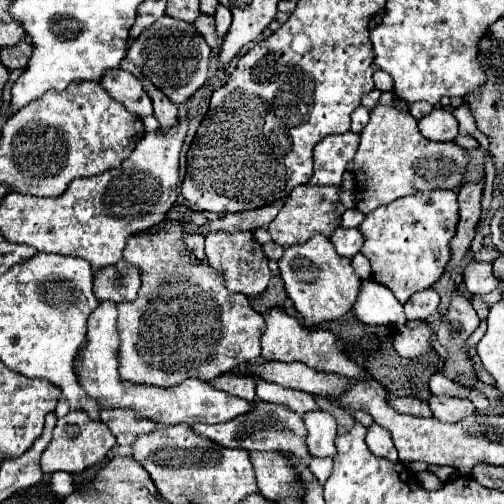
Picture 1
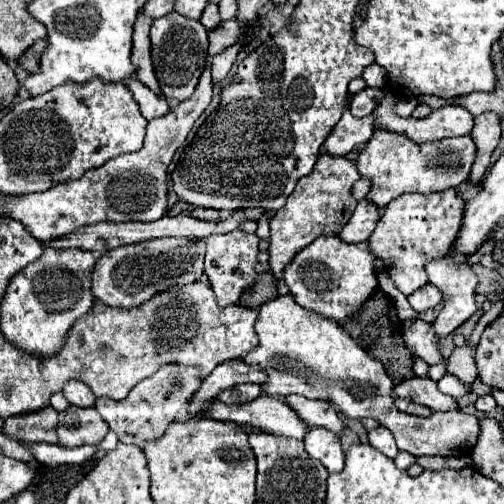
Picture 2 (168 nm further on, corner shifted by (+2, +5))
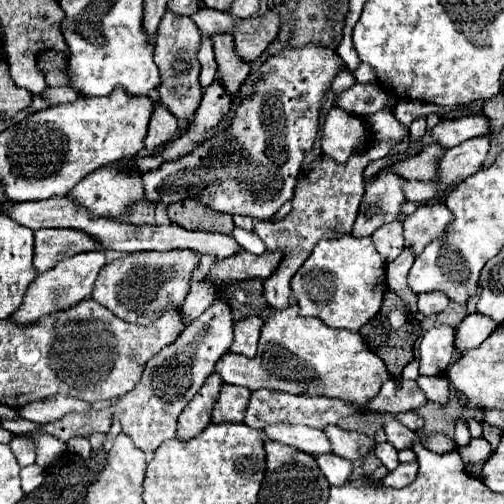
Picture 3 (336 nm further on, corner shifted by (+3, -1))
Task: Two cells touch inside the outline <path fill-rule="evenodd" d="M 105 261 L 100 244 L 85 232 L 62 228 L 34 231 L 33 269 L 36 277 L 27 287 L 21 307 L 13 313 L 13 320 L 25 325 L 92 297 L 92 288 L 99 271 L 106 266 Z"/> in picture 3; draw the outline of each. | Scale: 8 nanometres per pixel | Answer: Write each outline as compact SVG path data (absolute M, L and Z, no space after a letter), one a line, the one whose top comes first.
M45 228L34 231L33 269L36 275L68 260L80 252L100 249L100 244L85 232L73 229Z
M102 249L89 252L80 252L63 260L59 265L36 275L33 282L27 287L21 307L13 313L15 323L28 324L35 322L47 314L54 314L66 310L75 304L92 297L92 288L97 280L97 275L103 266L106 266L106 257Z

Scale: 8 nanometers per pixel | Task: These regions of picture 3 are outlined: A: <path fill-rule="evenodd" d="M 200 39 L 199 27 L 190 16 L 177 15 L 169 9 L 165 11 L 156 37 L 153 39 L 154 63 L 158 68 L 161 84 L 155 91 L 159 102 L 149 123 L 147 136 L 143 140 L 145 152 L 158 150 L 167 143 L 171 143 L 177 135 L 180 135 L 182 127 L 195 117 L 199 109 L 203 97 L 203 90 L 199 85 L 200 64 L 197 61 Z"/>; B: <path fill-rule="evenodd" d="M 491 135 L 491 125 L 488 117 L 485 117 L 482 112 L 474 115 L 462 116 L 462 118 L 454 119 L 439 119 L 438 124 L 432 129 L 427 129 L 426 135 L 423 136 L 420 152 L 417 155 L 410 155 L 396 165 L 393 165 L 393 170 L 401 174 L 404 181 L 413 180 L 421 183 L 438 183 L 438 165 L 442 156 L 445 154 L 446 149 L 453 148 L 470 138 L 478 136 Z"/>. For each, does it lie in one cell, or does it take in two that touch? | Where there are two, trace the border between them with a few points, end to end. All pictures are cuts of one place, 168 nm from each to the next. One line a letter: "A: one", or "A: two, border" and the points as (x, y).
A: two, border (159, 101), (171, 114), (181, 127)
B: two, border (445, 149), (439, 143), (431, 142), (420, 151)

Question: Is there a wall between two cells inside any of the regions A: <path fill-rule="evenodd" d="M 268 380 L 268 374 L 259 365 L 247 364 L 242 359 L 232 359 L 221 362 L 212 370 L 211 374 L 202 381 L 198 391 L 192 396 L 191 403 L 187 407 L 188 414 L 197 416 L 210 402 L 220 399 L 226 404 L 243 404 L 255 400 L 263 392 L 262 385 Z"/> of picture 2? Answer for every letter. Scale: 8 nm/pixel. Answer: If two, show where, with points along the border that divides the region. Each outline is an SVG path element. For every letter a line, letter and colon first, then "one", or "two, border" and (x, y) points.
A: two, border (261, 385), (254, 382), (238, 383), (224, 389), (217, 398)

